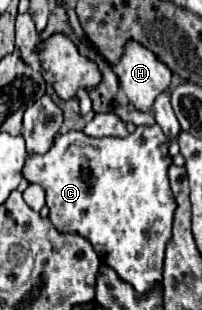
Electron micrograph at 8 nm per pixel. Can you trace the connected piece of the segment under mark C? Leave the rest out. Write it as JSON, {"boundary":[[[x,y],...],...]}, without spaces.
{"boundary":[[[158,125],[136,127],[134,133],[124,137],[124,149],[120,137],[94,139],[80,131],[70,131],[54,139],[52,147],[44,155],[28,155],[22,175],[28,183],[38,183],[46,191],[46,205],[50,209],[50,221],[62,233],[78,233],[86,237],[102,263],[112,267],[120,279],[134,285],[136,291],[148,293],[162,277],[164,249],[172,235],[174,199],[168,185],[168,167],[172,157],[168,153],[168,139]]]}

